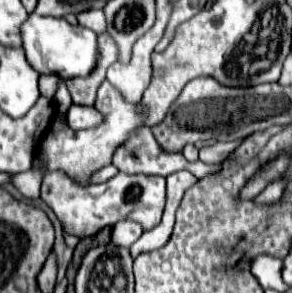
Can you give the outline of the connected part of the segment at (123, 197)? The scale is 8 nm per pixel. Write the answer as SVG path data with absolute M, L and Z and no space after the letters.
M58 170L46 174L46 178L42 180L40 198L54 210L54 214L62 222L62 230L78 238L94 236L98 230L114 226L120 220L134 220L142 224L144 230L152 230L162 218L166 202L166 180L162 176L120 172L102 184L78 186L78 182L70 182L70 178L66 178L62 170Z

